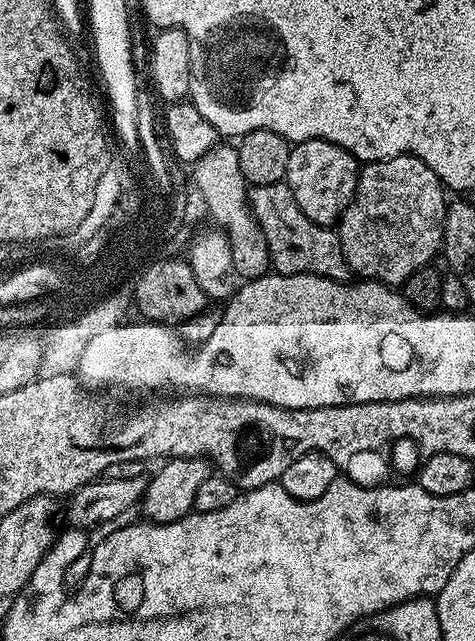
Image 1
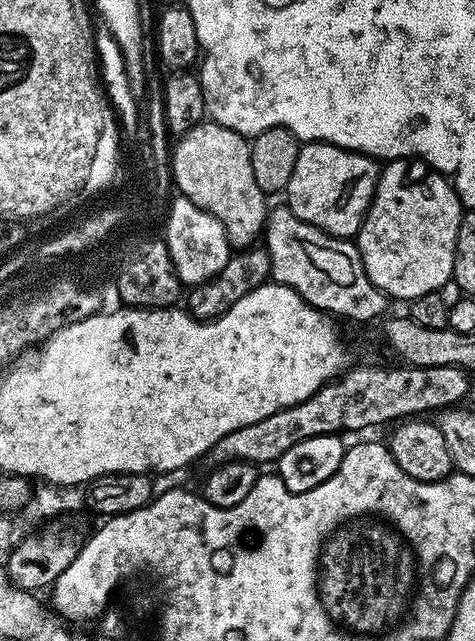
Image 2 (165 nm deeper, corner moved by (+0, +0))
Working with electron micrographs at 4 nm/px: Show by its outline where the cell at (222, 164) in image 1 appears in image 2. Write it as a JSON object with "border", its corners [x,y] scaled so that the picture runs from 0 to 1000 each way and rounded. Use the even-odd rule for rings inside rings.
{"border":[[[453,190],[413,193],[368,220],[358,237],[368,298],[459,340],[497,390],[528,387],[549,373],[568,329],[556,320],[560,303],[535,278],[535,259],[526,259],[528,239],[516,214]]]}

